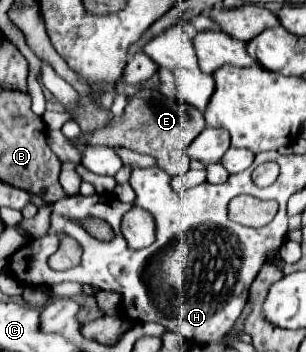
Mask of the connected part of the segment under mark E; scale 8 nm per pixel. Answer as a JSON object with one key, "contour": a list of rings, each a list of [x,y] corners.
{"contour":[[[141,89],[135,97],[129,99],[125,113],[121,117],[115,117],[109,127],[95,131],[93,135],[83,135],[83,139],[91,145],[121,145],[131,151],[151,155],[157,165],[167,171],[171,177],[183,175],[189,171],[189,157],[187,147],[191,141],[203,131],[205,119],[203,113],[187,103],[179,103],[177,99],[163,97],[159,91],[153,89]]]}

